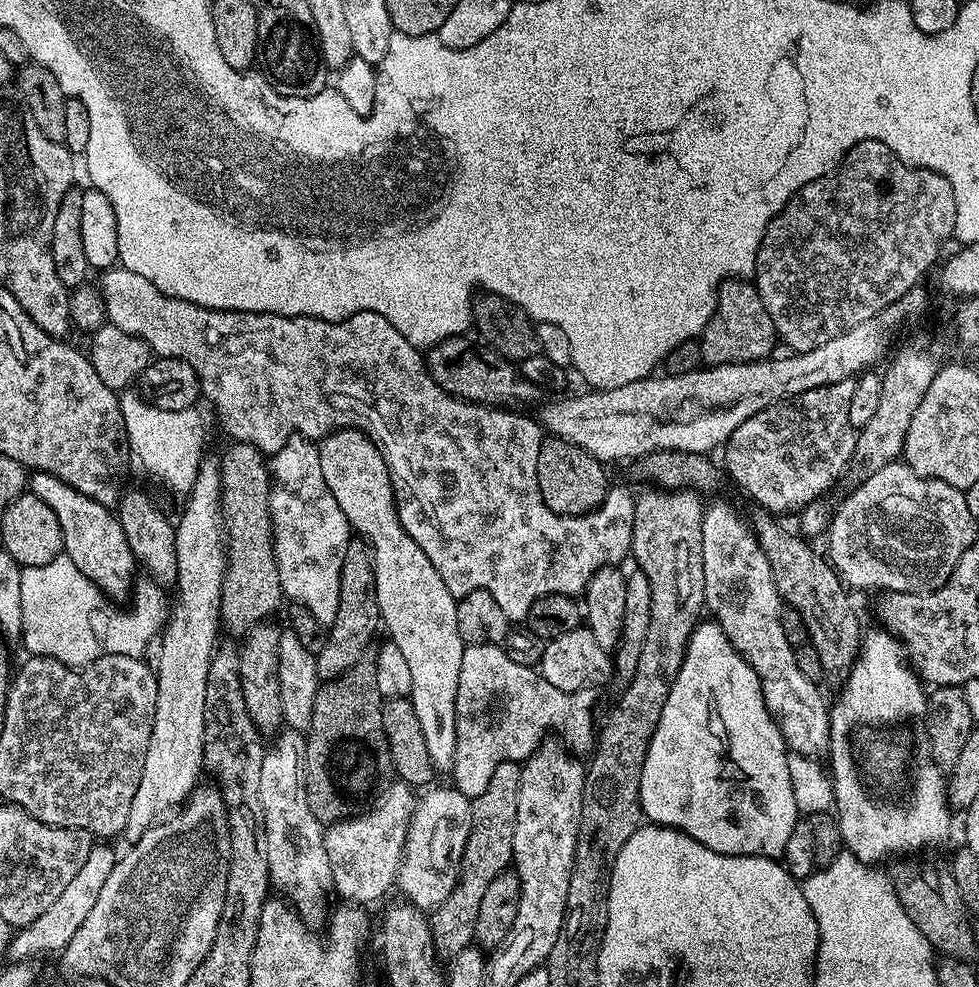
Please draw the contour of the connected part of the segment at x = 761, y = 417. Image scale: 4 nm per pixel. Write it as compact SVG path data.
M855 379L842 380L840 382L834 382L833 384L827 384L826 386L818 386L814 390L806 390L802 394L792 396L789 400L779 400L777 404L766 406L766 410L758 410L758 414L746 418L746 422L742 422L742 424L734 430L734 434L730 434L727 444L723 445L722 448L722 453L724 452L724 464L728 467L728 472L732 475L733 482L756 503L756 506L759 506L763 511L773 514L792 511L795 513L797 510L803 510L806 505L819 501L821 497L823 497L820 495L839 478L843 470L845 473L845 470L853 461L852 455L854 454L856 434L858 431L854 426L850 426L850 397L854 395L855 385Z

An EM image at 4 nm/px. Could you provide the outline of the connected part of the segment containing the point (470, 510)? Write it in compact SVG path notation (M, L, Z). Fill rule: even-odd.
M123 266L107 269L101 276L104 277L100 280L98 291L104 301L104 314L107 323L118 326L118 330L126 330L126 334L136 336L139 340L145 340L149 349L157 357L169 356L175 360L185 360L187 364L194 366L200 379L203 399L205 401L208 399L216 407L216 412L220 415L225 430L232 435L233 441L242 444L259 441L259 436L268 434L268 412L272 412L272 424L280 424L280 408L276 408L276 404L280 404L280 396L284 396L284 392L288 392L288 396L292 396L292 400L288 400L288 404L300 404L300 388L308 388L308 384L316 384L316 392L388 392L388 420L376 420L376 416L372 416L372 429L367 434L376 443L376 449L380 451L388 467L392 492L396 495L396 513L402 526L410 534L410 538L414 538L414 542L418 542L418 546L422 546L426 558L430 558L434 570L438 570L438 578L442 578L442 582L446 582L446 590L450 590L452 596L459 598L474 590L486 590L490 594L494 594L494 602L498 602L498 606L502 606L502 614L506 614L506 618L510 622L524 622L528 619L530 606L538 598L542 598L546 594L566 594L573 598L579 597L599 568L619 565L621 563L619 560L631 553L634 506L636 505L636 496L633 493L630 494L624 488L612 486L605 494L604 501L585 516L554 514L554 510L550 510L546 506L546 502L542 502L542 494L538 490L536 467L538 466L538 450L542 439L542 429L539 423L533 417L531 420L528 416L519 416L516 413L519 411L470 404L468 401L459 400L446 390L442 390L442 386L435 384L432 375L428 373L421 349L417 348L412 352L412 356L408 356L408 363L404 365L396 350L404 344L407 338L398 330L388 328L388 324L384 324L384 320L380 320L380 316L356 316L356 320L348 320L348 324L340 324L340 328L333 328L329 321L316 320L313 316L296 316L294 330L296 332L302 330L302 334L300 334L302 338L292 340L292 342L296 342L294 352L280 352L280 350L268 352L270 348L280 348L280 346L272 346L272 340L270 340L270 346L260 348L258 344L252 344L250 340L246 342L246 334L242 336L242 326L246 326L242 322L242 318L246 318L246 312L218 312L200 308L185 300L175 300L172 296L164 296L153 284L146 282L146 278L142 278L142 274Z

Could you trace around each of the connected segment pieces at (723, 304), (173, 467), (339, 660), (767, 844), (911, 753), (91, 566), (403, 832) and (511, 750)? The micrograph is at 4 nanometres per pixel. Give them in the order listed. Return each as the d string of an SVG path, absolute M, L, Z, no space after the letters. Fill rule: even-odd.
M733 278L724 281L716 292L716 305L710 322L706 322L698 337L700 358L705 365L749 364L752 360L763 360L773 355L772 347L778 344L774 322L762 306L755 283L748 278Z
M143 400L140 403L140 420L124 420L128 438L140 438L140 442L130 449L131 455L144 463L148 472L153 472L160 480L165 480L172 488L191 489L196 471L204 452L204 428L200 425L199 411L175 412L162 410Z
M363 538L349 539L346 554L342 554L338 614L334 614L334 622L327 629L322 650L316 653L316 665L321 681L338 678L346 674L346 670L350 670L354 662L365 659L367 652L364 651L373 647L372 639L376 636L376 627L379 629L381 624L372 565L372 547Z
M715 622L697 623L692 637L688 640L686 654L674 682L670 686L670 694L666 698L666 706L662 706L662 718L658 718L658 726L654 730L654 738L650 738L650 746L646 750L646 762L642 766L642 786L640 787L640 811L645 821L661 824L667 828L676 828L685 832L690 838L702 842L702 846L710 846L718 854L734 856L747 854L750 856L783 857L786 842L790 839L790 830L794 830L798 813L794 802L794 789L790 786L790 766L788 752L776 721L766 710L766 702L762 698L762 686L758 674L742 658L742 654L726 638L720 625Z
M879 631L863 633L856 663L843 677L840 697L831 701L826 753L834 790L834 815L842 830L844 848L853 852L862 863L873 866L887 856L916 852L919 848L932 848L942 843L952 824L948 817L946 776L941 765L932 759L928 727L924 725L928 692L916 669L906 659L904 645L891 632Z
M33 471L30 490L42 498L54 514L58 514L64 539L63 555L68 557L71 567L81 576L94 581L107 599L127 601L133 595L138 579L138 561L130 550L130 542L126 542L126 534L122 534L119 515L113 509L94 502L94 498L86 498L86 494L74 490L49 472Z
M395 783L389 786L388 792L381 791L359 814L327 825L324 845L326 854L330 854L332 886L341 901L369 906L382 899L391 888L393 891L397 883L412 810L418 800L409 785Z
M470 644L467 645L462 654L462 671L458 673L458 702L456 703L456 745L454 746L454 766L450 773L451 783L464 796L475 798L478 794L482 794L482 790L486 790L490 774L494 774L494 770L502 762L510 762L511 760L523 762L529 756L534 754L534 750L539 746L540 741L545 739L549 734L555 734L562 741L565 748L573 754L591 753L594 748L594 724L592 728L592 707L596 704L595 687L579 688L576 692L567 692L566 690L558 690L558 686L550 686L550 682L546 682L546 678L542 678L536 668L527 668L526 666L518 666L518 662L514 662L511 658L506 658L503 647L498 644Z

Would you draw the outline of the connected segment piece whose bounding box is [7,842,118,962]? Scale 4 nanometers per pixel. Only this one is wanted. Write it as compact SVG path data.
M93 843L89 856L86 858L86 866L78 870L74 877L74 882L66 885L66 890L62 890L62 895L46 910L46 914L41 914L39 918L34 918L30 926L19 929L13 935L12 942L8 946L7 959L15 962L18 960L32 960L36 956L44 956L47 952L63 953L64 947L74 938L74 933L78 931L78 926L86 922L86 917L90 915L90 910L94 910L94 902L98 902L98 894L102 894L102 885L114 870L118 859L118 852L111 848L111 843Z

